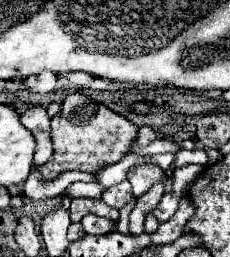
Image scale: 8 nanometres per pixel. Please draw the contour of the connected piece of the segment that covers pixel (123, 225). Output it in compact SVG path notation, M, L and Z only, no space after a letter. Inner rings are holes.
M134 198L126 207L123 207L119 212L120 212L120 218L118 222L118 227L117 231L118 232L123 232L125 234L130 234L129 233L129 214L130 211L134 208L136 204L137 199Z

